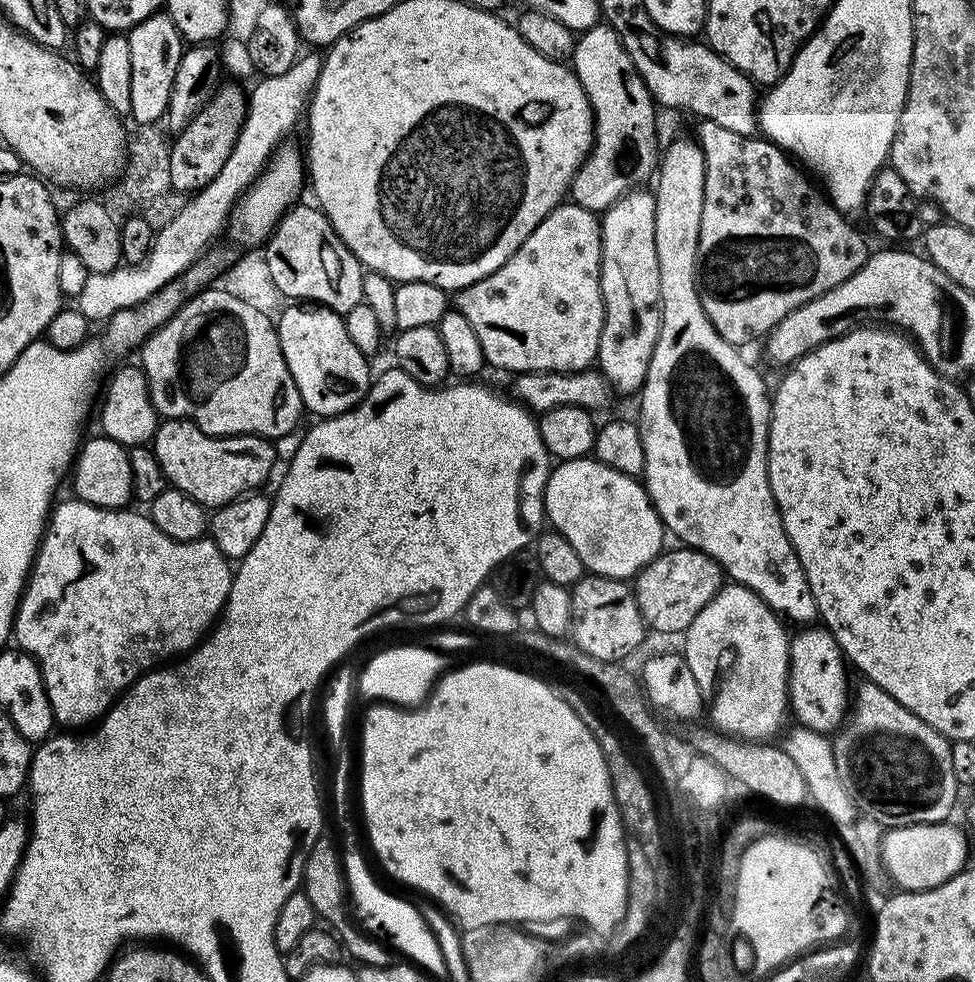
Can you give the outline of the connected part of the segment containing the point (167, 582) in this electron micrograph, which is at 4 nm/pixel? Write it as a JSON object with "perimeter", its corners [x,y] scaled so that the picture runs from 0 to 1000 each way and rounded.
{"perimeter":[[[77,507],[64,509],[54,516],[50,524],[49,536],[45,539],[45,547],[41,549],[41,557],[37,560],[33,580],[29,584],[25,605],[16,619],[14,652],[24,663],[29,664],[37,671],[58,738],[67,737],[70,740],[67,742],[70,743],[86,743],[97,738],[107,726],[119,716],[120,712],[134,701],[135,696],[143,688],[147,688],[149,684],[167,677],[177,670],[188,669],[210,651],[211,645],[223,634],[224,628],[230,622],[230,614],[233,613],[238,600],[240,578],[216,548],[183,552],[178,548],[166,544],[166,540],[162,540],[162,536],[158,536],[155,525],[147,520],[144,522],[135,521],[136,519],[97,517],[88,510]]]}

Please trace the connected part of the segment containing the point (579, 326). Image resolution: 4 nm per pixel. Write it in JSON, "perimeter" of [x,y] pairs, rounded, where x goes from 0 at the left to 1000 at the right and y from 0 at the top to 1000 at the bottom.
{"perimeter":[[[586,206],[571,208],[552,230],[537,243],[535,251],[507,279],[486,287],[482,291],[471,294],[466,301],[467,317],[478,320],[486,340],[490,340],[490,349],[494,352],[497,372],[514,375],[517,379],[532,381],[535,379],[601,379],[612,370],[613,352],[617,348],[617,332],[619,331],[619,309],[617,308],[617,238],[615,237],[616,221],[612,217],[601,214]]]}

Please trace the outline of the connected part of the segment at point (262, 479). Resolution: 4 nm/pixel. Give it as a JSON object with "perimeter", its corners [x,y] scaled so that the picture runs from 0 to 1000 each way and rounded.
{"perimeter":[[[165,427],[160,433],[160,443],[154,449],[166,479],[175,496],[195,503],[210,519],[232,515],[248,505],[262,502],[279,485],[279,476],[285,473],[283,453],[273,444],[213,444],[202,432],[194,428]]]}

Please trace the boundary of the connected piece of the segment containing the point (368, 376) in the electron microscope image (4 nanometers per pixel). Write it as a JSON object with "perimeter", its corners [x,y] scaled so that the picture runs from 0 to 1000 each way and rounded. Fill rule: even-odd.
{"perimeter":[[[299,312],[304,314],[292,313],[285,327],[285,337],[287,339],[287,351],[289,352],[289,360],[293,365],[293,373],[297,373],[297,381],[302,385],[302,389],[308,398],[308,404],[312,407],[312,414],[318,421],[321,420],[321,425],[335,426],[337,424],[346,424],[352,420],[357,420],[372,407],[373,402],[377,400],[378,395],[382,393],[384,386],[384,379],[377,376],[379,371],[378,364],[371,360],[371,356],[367,356],[367,352],[363,352],[363,348],[359,348],[359,340],[355,340],[355,332],[353,331],[353,324],[350,319],[343,318],[338,314],[331,312]]]}

